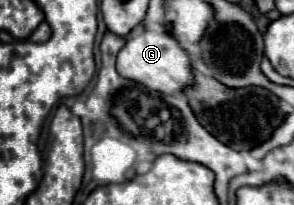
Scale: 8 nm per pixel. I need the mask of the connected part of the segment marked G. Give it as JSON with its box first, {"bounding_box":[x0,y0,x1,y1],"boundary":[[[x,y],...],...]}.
{"bounding_box":[117,29,193,93],"boundary":[[[143,29],[139,35],[131,37],[117,53],[117,73],[125,79],[145,85],[147,89],[161,93],[181,91],[185,85],[193,83],[189,57],[173,39],[173,35],[167,33],[165,29]]]}

